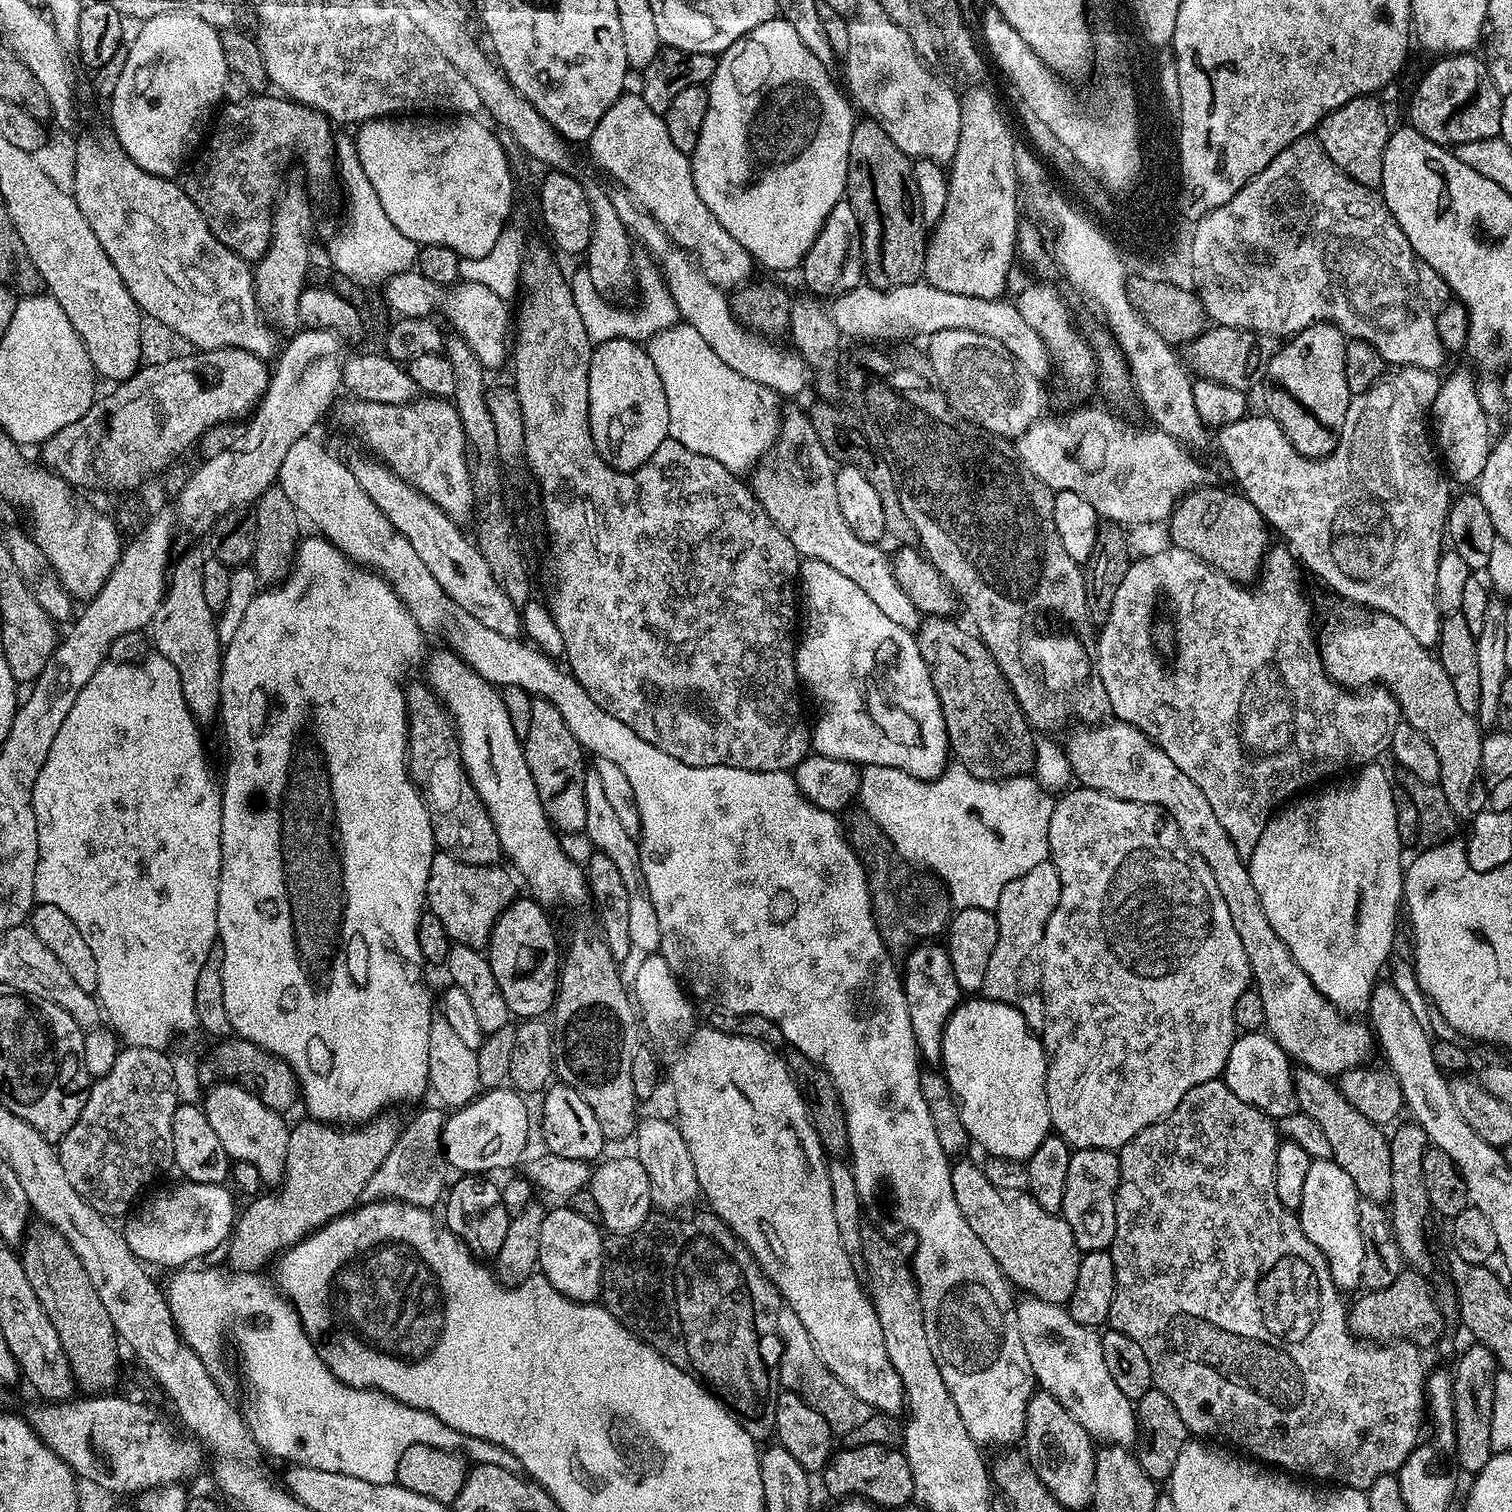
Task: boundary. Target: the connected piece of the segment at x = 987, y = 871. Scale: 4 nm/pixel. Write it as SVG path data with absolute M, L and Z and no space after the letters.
M959 762L949 763L939 778L936 780L919 780L910 774L906 774L897 768L883 768L869 764L860 768L860 794L859 803L871 816L873 822L887 834L890 842L898 849L900 855L913 866L919 866L927 870L931 875L944 881L944 886L952 898L953 909L977 908L995 913L998 906L998 898L1002 898L1002 890L1006 890L1008 882L1014 882L1014 878L1022 878L1026 870L1038 866L1038 862L1049 859L1048 839L1050 838L1050 814L1054 814L1056 800L1053 793L1041 787L1039 782L1031 775L1012 776L1009 780L983 780L977 776L971 776Z

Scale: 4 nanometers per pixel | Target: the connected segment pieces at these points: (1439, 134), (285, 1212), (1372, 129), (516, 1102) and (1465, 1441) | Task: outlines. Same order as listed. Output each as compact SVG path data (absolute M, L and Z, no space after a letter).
M1448 54L1440 60L1420 80L1416 93L1412 96L1412 105L1408 108L1411 127L1418 130L1430 142L1445 146L1455 146L1466 142L1490 140L1500 135L1502 122L1503 95L1495 88L1488 73L1485 61L1476 54Z
M304 1118L301 1124L293 1123L288 1134L286 1146L286 1170L273 1196L261 1194L249 1199L237 1215L232 1235L227 1241L228 1260L233 1269L238 1272L261 1271L260 1267L268 1259L279 1257L281 1252L293 1248L299 1240L304 1240L311 1232L317 1232L324 1224L337 1220L344 1213L349 1212L357 1205L362 1190L373 1177L374 1172L382 1166L391 1148L400 1137L401 1125L392 1120L377 1118L364 1126L337 1126L326 1124L323 1120Z
M1370 94L1356 96L1326 115L1316 127L1316 137L1327 156L1360 185L1377 189L1382 180L1382 156L1392 133L1385 108Z
M501 1086L498 1088L494 1088L488 1091L485 1091L483 1094L476 1097L475 1100L470 1104L465 1104L463 1106L457 1107L455 1109L456 1112L447 1117L444 1121L443 1127L443 1147L444 1147L444 1156L447 1160L447 1163L451 1165L453 1169L457 1168L457 1173L460 1174L492 1174L492 1171L495 1168L508 1168L511 1164L521 1163L522 1157L520 1155L523 1154L524 1151L528 1148L528 1108L524 1105L525 1097L521 1095L521 1093L513 1090L508 1086Z
M1469 1343L1469 1348L1456 1360L1456 1368L1451 1369L1452 1397L1454 1406L1450 1410L1454 1435L1456 1437L1457 1465L1469 1474L1480 1472L1494 1455L1490 1438L1490 1422L1494 1418L1494 1382L1498 1365L1494 1354L1485 1344Z

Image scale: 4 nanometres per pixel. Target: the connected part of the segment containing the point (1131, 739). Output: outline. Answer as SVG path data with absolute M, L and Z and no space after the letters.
M1113 719L1109 722L1100 722L1095 726L1080 726L1080 729L1069 738L1066 743L1066 753L1073 777L1083 787L1093 788L1099 792L1110 794L1114 798L1122 798L1126 802L1139 804L1153 804L1163 810L1178 826L1180 837L1184 845L1195 856L1200 856L1206 866L1214 874L1214 882L1218 882L1218 890L1222 890L1222 898L1226 898L1223 911L1232 919L1231 931L1238 938L1242 938L1242 948L1246 950L1246 958L1252 967L1254 991L1262 998L1262 1007L1266 1009L1264 1028L1267 1035L1278 1042L1278 1046L1289 1058L1299 1062L1303 1067L1320 1072L1329 1078L1339 1077L1341 1073L1352 1068L1361 1067L1362 1060L1356 1052L1368 1052L1374 1048L1374 1036L1369 1025L1351 1024L1351 1019L1345 1018L1340 1009L1329 1004L1327 998L1310 982L1310 978L1294 962L1288 947L1274 934L1274 926L1270 926L1270 918L1266 918L1266 910L1262 910L1262 898L1258 898L1258 890L1254 890L1254 882L1248 873L1248 865L1240 861L1240 848L1232 842L1226 830L1222 830L1222 822L1214 818L1214 810L1210 810L1210 802L1206 802L1206 794L1170 762L1170 758L1161 750L1141 728L1135 728L1124 720Z

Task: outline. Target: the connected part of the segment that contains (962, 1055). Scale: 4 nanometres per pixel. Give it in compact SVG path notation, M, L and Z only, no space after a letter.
M968 998L961 1002L944 1027L942 1072L947 1077L949 1089L956 1097L969 1141L976 1143L977 1140L988 1156L1026 1162L1053 1131L1046 1094L1048 1055L1044 1052L1041 1037L1030 1026L1026 1026L1026 1018L1022 1018L1022 1014L1014 1010L1014 1006L983 998Z

